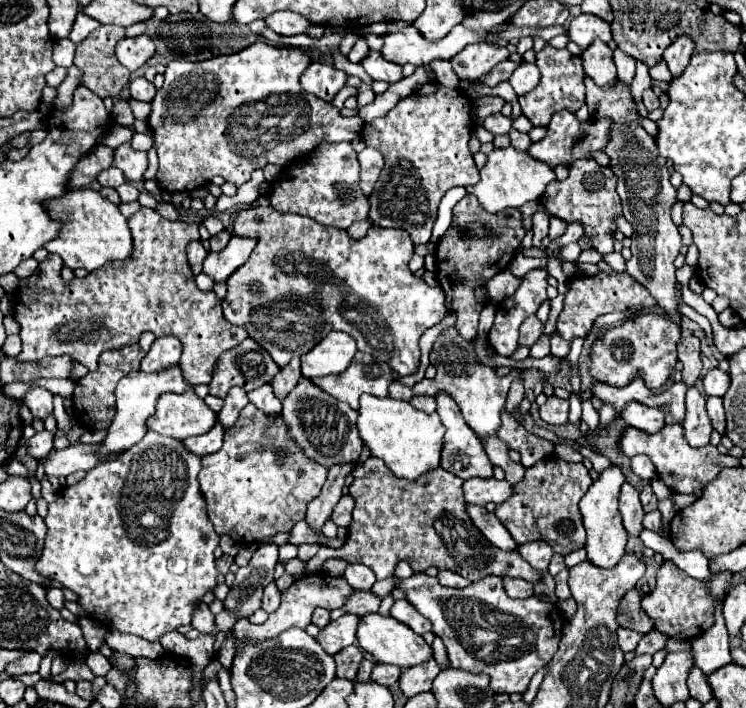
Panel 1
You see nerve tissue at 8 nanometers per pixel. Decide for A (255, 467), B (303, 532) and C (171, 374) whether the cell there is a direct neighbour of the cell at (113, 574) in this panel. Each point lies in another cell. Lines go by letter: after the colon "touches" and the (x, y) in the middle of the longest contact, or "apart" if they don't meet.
A: touches (204, 500)
B: apart
C: touches (134, 444)

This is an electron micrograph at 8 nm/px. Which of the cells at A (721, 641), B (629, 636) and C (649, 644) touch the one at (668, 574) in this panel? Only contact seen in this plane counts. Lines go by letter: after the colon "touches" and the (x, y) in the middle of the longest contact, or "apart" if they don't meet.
A: touches (709, 627)
B: apart
C: touches (661, 632)

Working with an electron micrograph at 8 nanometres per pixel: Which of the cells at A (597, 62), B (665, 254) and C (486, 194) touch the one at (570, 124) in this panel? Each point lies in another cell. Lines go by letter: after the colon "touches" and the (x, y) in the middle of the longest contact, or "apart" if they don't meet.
A: apart
B: touches (611, 127)
C: touches (539, 160)

